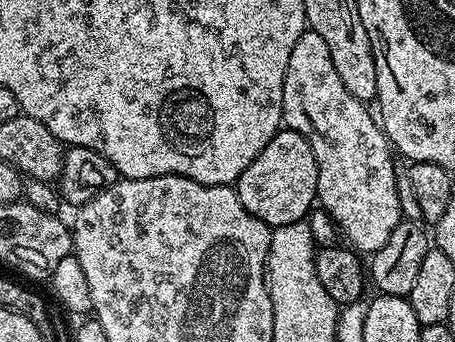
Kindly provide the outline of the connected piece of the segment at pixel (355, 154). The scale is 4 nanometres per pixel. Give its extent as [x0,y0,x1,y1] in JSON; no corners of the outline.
[283,30,401,254]

